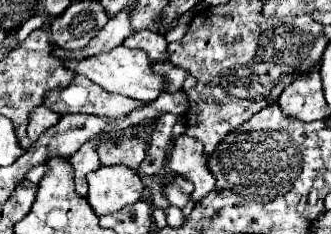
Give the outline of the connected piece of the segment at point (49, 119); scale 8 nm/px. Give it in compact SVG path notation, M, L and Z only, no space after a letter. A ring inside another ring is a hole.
M40 105L40 107L32 113L32 117L30 117L28 137L30 137L32 141L38 141L38 137L40 137L44 131L48 131L50 127L54 127L58 119L60 119L58 113L54 113L54 111L46 109L44 105Z

